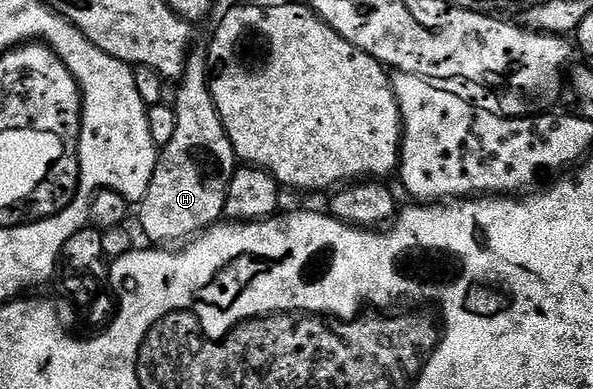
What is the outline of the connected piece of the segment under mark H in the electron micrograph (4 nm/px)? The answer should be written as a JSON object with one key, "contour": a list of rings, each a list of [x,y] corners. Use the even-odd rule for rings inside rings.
{"contour":[[[194,54],[187,59],[176,89],[170,141],[161,145],[148,194],[144,194],[137,205],[138,224],[143,234],[150,239],[147,241],[158,246],[189,241],[219,223],[224,216],[229,183],[236,169],[234,147],[210,93],[205,55]]]}

